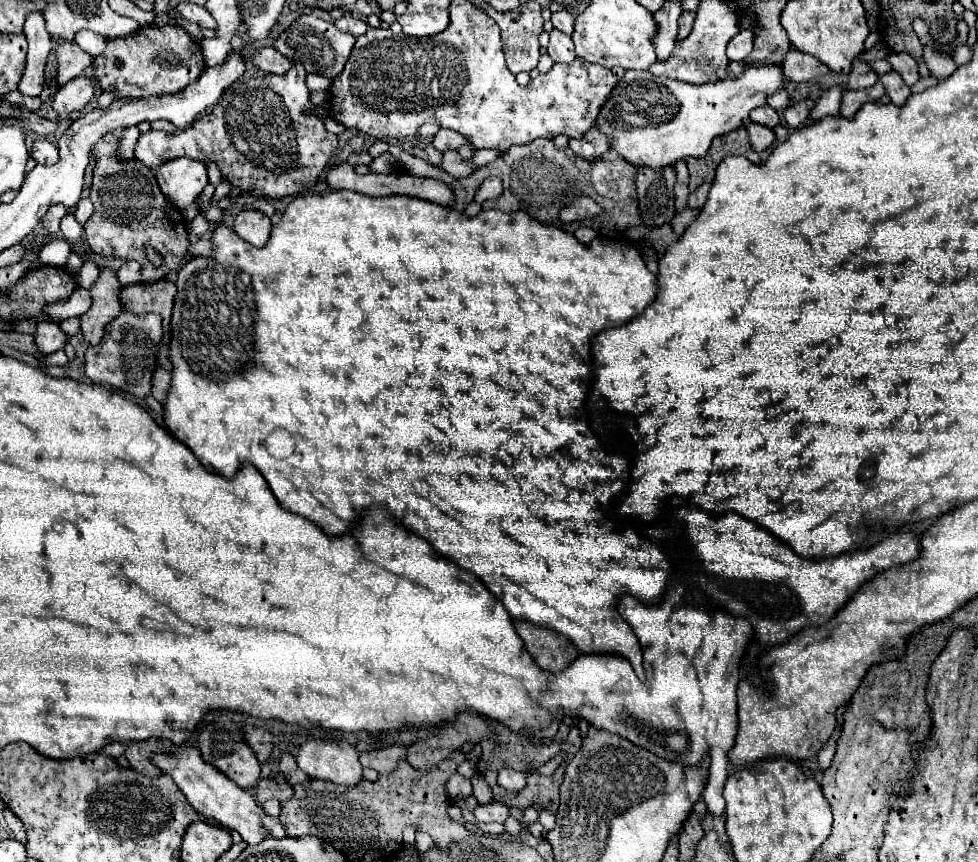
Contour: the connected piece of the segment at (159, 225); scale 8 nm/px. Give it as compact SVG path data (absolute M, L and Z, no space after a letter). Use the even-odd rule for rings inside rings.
M105 133L101 137L101 141L97 141L97 145L93 145L93 155L95 155L95 169L93 169L93 187L91 187L91 201L95 207L95 213L89 217L87 227L85 227L85 235L87 235L87 243L91 247L93 253L103 255L107 259L133 259L137 263L141 263L141 281L145 283L153 283L157 279L162 279L169 273L179 269L185 261L187 261L187 229L185 225L177 225L177 229L173 227L173 223L167 219L167 211L175 211L169 209L167 199L163 197L157 181L155 181L155 173L141 165L137 159L131 161L119 161L115 151L119 147L119 141L113 137L113 133ZM145 245L153 245L165 259L165 265L155 269L147 257L145 257Z

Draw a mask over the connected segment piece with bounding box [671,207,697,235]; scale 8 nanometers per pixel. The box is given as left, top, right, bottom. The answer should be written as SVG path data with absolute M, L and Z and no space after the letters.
M683 209L681 213L677 213L675 217L673 217L673 221L671 221L671 227L673 227L673 231L677 233L677 235L681 235L683 231L685 231L685 227L693 221L697 217L697 211L695 209Z

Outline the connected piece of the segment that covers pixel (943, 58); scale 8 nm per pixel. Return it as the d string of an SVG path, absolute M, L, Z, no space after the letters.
M929 45L929 49L925 49L925 63L927 63L931 75L933 75L935 79L939 79L939 81L947 79L947 77L957 69L957 65L955 65L955 61L953 61L953 53L951 53L951 55L937 53L931 45Z

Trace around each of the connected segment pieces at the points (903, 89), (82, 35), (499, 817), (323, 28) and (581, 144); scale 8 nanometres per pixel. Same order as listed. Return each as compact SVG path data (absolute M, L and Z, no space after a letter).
M889 71L889 73L881 75L879 81L885 85L885 91L887 91L887 95L891 97L893 105L899 107L899 105L903 105L903 103L909 99L911 89L903 83L903 79L901 79L901 75L899 75L897 71Z
M79 31L75 33L75 43L89 55L97 57L99 53L103 53L105 49L105 37L103 35L97 35L93 31Z
M487 803L487 805L477 805L473 813L475 813L475 819L483 823L491 823L491 821L505 823L505 819L509 817L509 807L501 803Z
M301 15L273 43L273 47L281 55L303 63L307 73L317 73L317 75L323 75L327 79L333 79L333 77L337 77L337 73L341 73L341 69L343 69L353 45L355 45L355 37L353 35L339 31L333 25L333 21L325 21L325 19L317 17L317 15Z
M589 129L589 133L585 133L579 139L569 139L569 149L573 153L581 153L579 157L587 159L587 161L595 161L597 157L601 157L605 151L609 151L609 141L603 133L597 133L597 129Z

